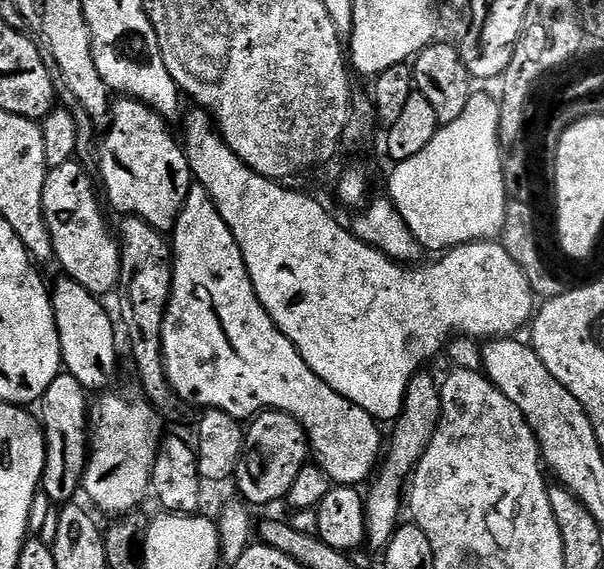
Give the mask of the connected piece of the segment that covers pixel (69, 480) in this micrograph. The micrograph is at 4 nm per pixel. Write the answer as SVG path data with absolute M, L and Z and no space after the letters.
M59 373L48 385L40 400L40 430L44 440L41 490L57 505L69 504L79 494L80 472L88 458L88 431L84 426L82 402L88 398L83 387L72 376Z

